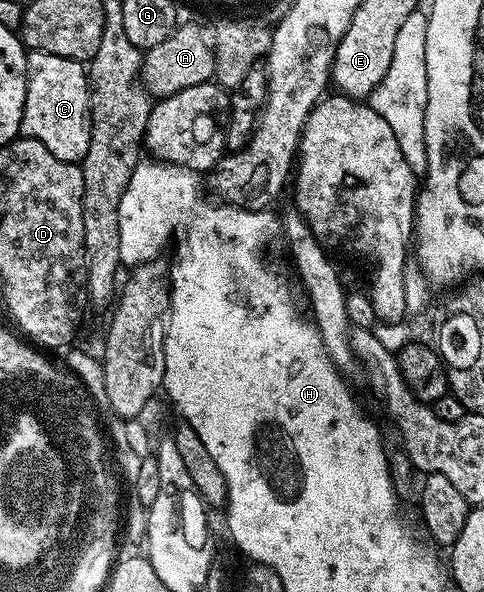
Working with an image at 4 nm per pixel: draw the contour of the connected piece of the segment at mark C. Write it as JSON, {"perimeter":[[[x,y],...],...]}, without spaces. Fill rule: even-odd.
{"perimeter":[[[28,51],[26,101],[20,122],[23,138],[42,141],[58,161],[80,163],[86,157],[86,149],[90,149],[91,108],[85,64],[54,53]]]}

